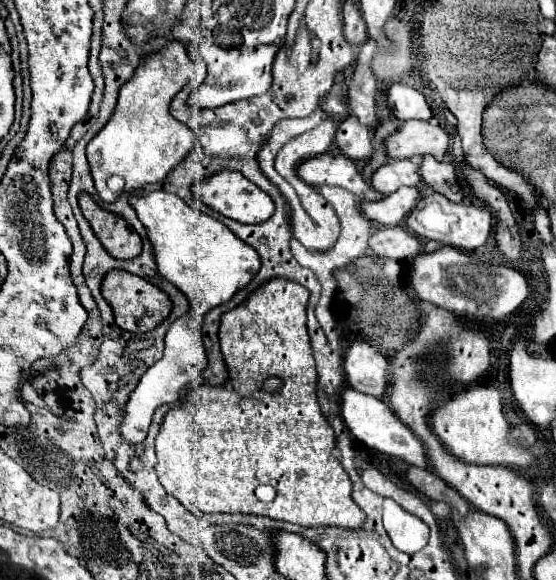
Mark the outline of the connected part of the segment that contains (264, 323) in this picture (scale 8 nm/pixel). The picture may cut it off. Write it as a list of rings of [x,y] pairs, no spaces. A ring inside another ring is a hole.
[[[274,277],[252,291],[242,305],[226,311],[220,317],[218,337],[230,373],[228,383],[224,387],[200,385],[188,393],[184,405],[174,405],[164,415],[156,437],[156,473],[164,489],[188,511],[254,513],[306,527],[362,527],[366,515],[356,503],[352,503],[352,481],[344,473],[338,457],[332,453],[336,447],[336,437],[328,427],[316,397],[316,365],[306,331],[308,297],[310,293],[300,283]],[[270,375],[286,381],[280,395],[270,395],[262,389],[262,381]],[[262,483],[276,487],[278,493],[272,503],[262,503],[256,499],[254,489]]]

